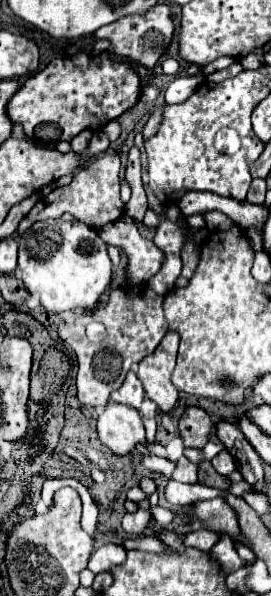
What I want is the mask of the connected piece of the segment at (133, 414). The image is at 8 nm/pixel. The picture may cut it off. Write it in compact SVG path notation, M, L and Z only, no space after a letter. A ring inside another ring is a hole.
M109 403L97 421L99 439L115 455L131 453L139 443L149 445L145 439L145 425L141 413L121 403Z

